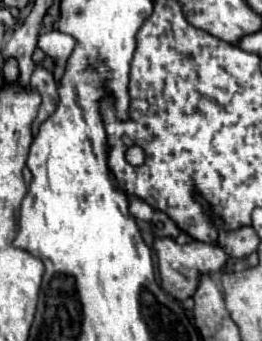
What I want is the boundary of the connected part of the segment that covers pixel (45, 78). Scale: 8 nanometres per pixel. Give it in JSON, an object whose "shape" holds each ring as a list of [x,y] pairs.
{"shape":[[[37,66],[33,70],[31,88],[37,90],[41,94],[41,98],[43,98],[41,108],[39,108],[39,114],[37,114],[35,122],[33,122],[33,134],[37,134],[41,122],[47,120],[53,114],[53,110],[57,106],[57,100],[59,100],[59,94],[57,94],[57,84],[55,84],[53,74],[47,68],[43,68],[43,66]]]}

